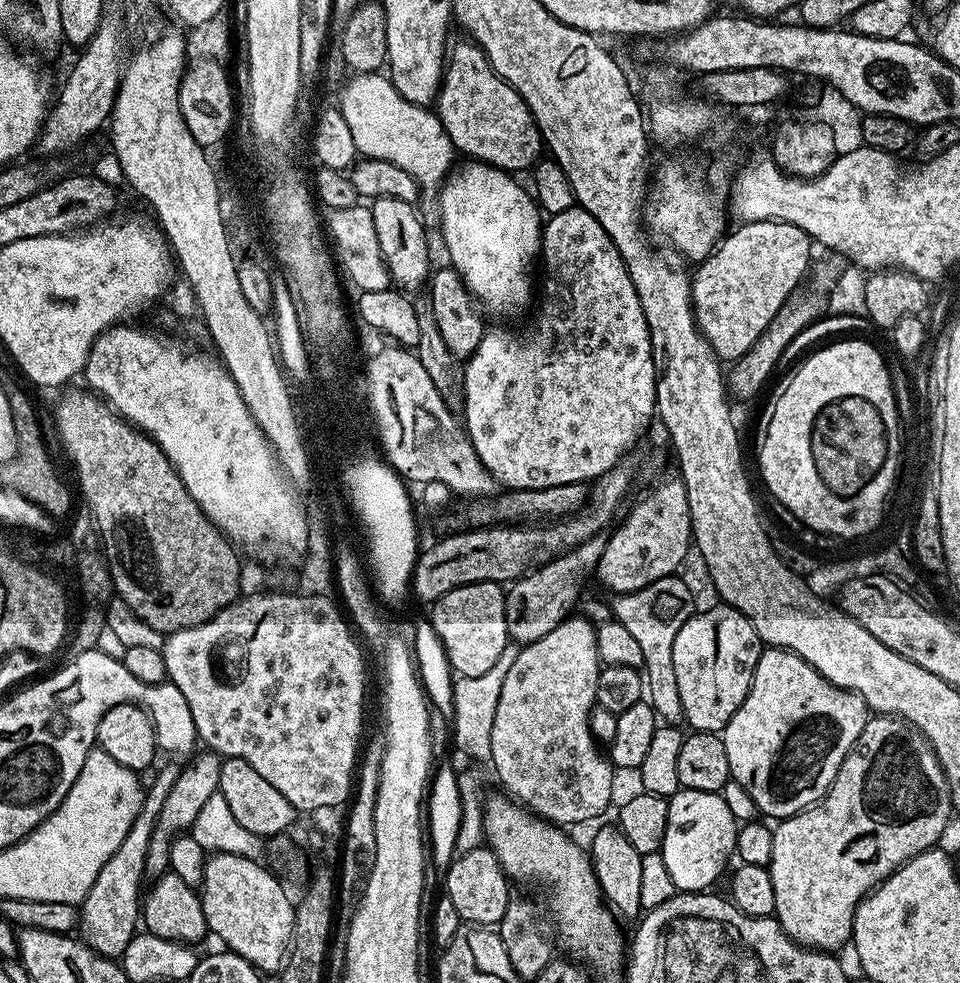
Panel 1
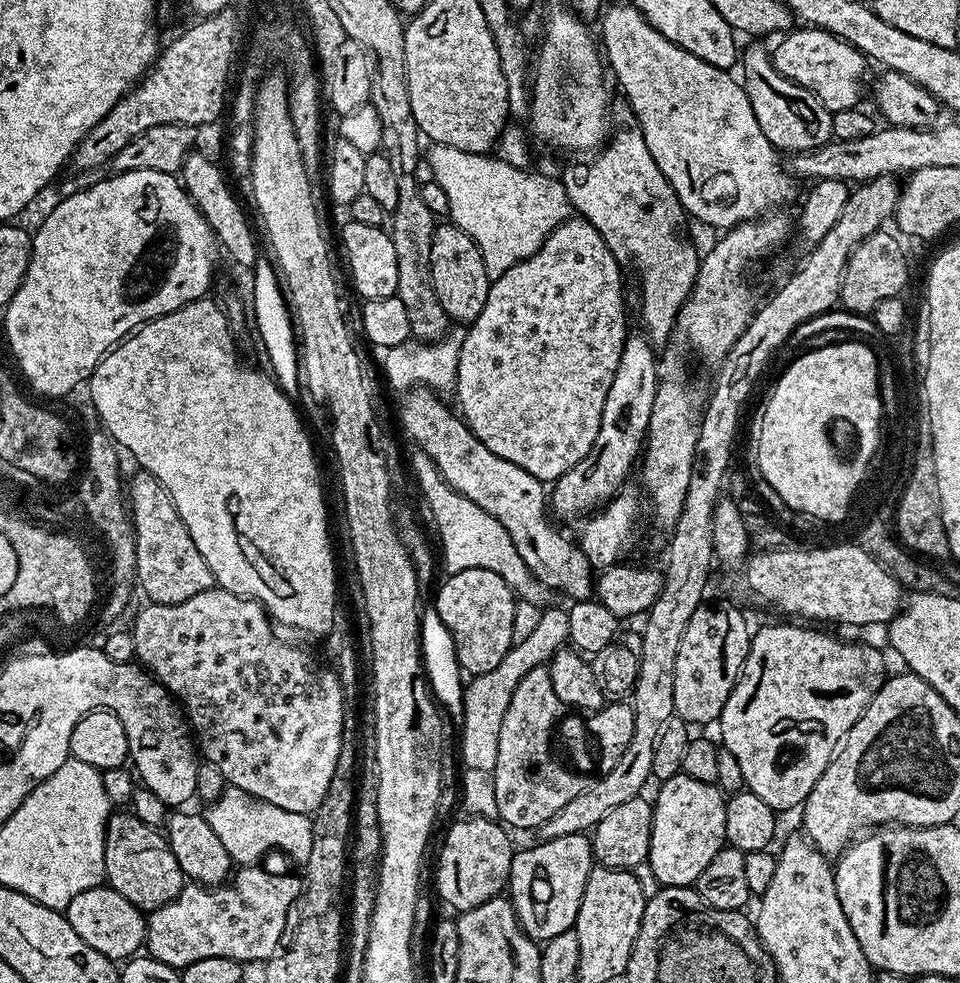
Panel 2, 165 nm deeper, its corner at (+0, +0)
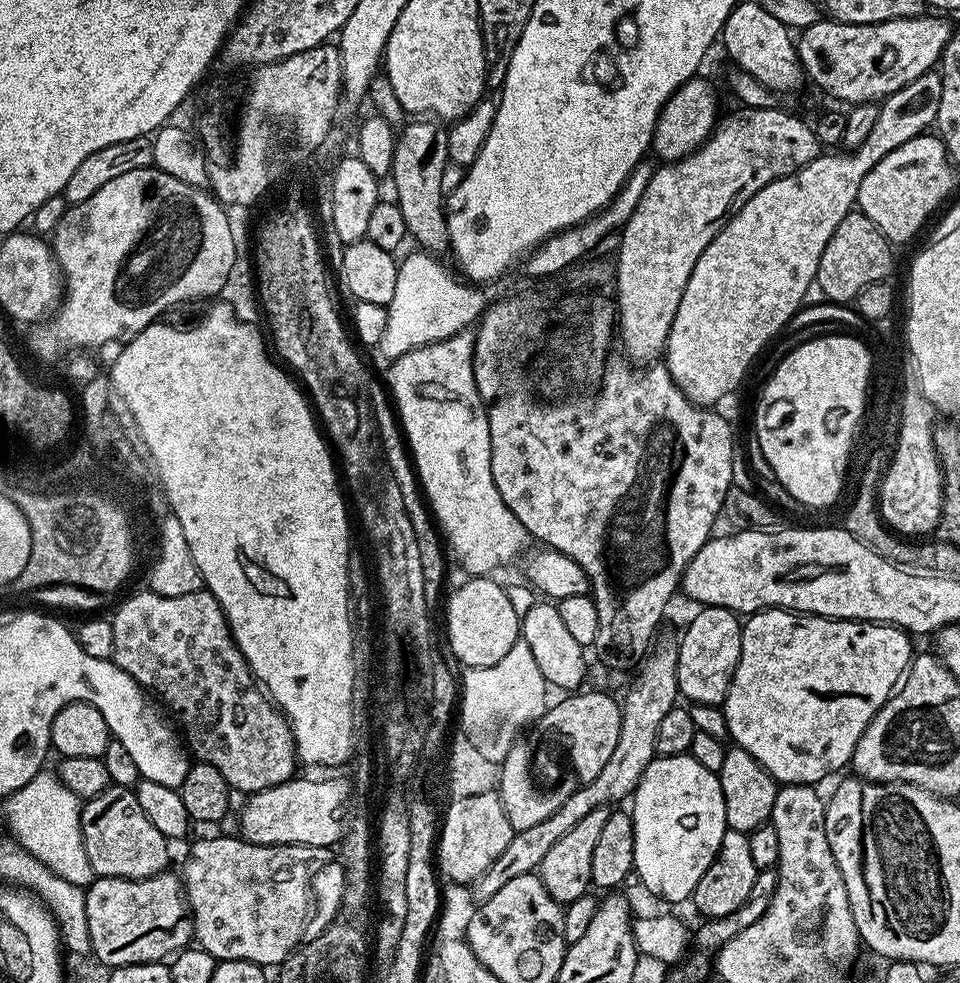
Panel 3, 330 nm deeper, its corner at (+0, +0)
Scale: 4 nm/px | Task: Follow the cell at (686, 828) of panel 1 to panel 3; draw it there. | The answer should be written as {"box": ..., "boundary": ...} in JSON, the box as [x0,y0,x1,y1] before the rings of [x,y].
{"box":[630,754,729,904],"boundary":[[[691,754],[657,756],[656,759],[650,762],[650,766],[646,766],[646,774],[642,774],[636,791],[630,797],[631,804],[630,815],[634,822],[634,875],[640,879],[641,885],[645,889],[648,887],[654,895],[661,896],[662,899],[669,900],[672,904],[678,903],[679,900],[687,901],[691,897],[693,890],[698,886],[702,874],[706,874],[710,862],[714,862],[714,858],[718,854],[718,846],[722,846],[722,834],[729,829],[726,822],[726,802],[722,798],[722,786],[720,785],[719,775],[706,770],[706,766],[702,766],[702,762],[698,762]]]}

